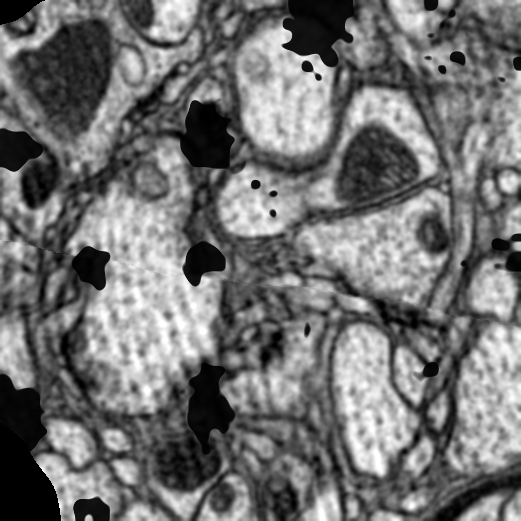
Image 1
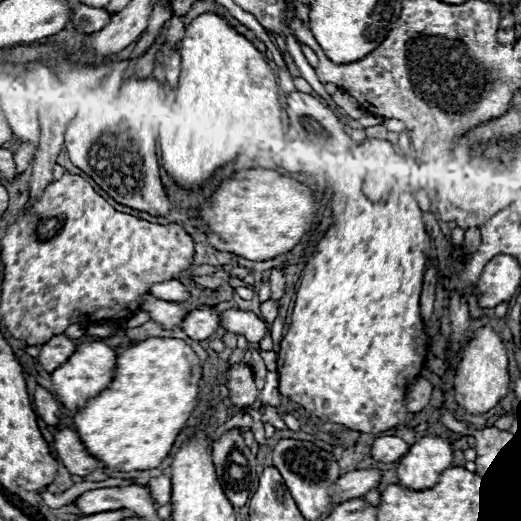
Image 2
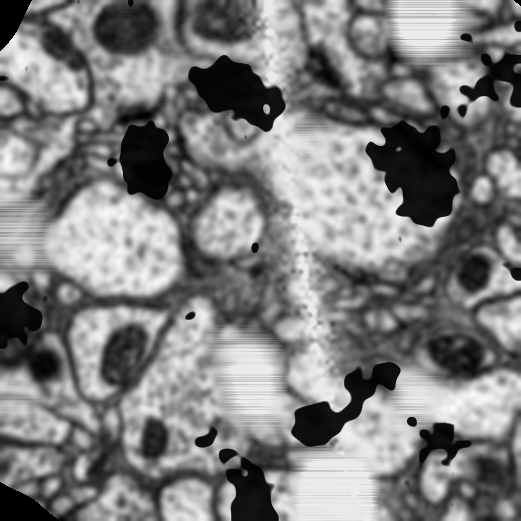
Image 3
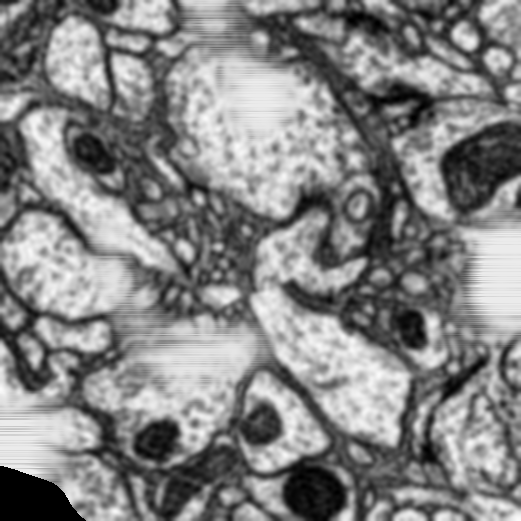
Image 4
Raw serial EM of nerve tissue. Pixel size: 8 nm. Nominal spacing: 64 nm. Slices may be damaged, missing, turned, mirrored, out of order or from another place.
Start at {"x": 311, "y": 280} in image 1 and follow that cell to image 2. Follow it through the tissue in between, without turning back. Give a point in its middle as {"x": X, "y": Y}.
{"x": 169, "y": 313}

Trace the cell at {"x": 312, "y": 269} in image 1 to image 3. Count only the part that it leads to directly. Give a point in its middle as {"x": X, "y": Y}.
{"x": 229, "y": 332}

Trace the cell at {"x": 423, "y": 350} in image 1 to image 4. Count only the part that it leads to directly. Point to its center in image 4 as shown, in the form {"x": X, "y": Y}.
{"x": 62, "y": 363}

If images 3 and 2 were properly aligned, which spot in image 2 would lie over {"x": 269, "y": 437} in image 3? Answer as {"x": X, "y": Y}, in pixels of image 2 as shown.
{"x": 48, "y": 358}

